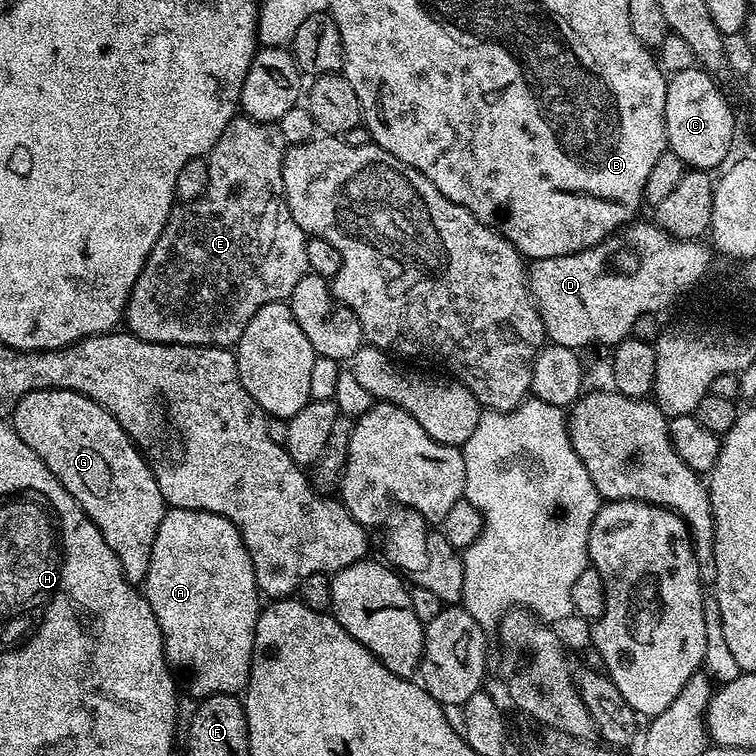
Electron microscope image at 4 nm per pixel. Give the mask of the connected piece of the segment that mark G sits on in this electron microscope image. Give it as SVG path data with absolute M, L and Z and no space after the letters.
M47 388L26 394L13 410L10 423L18 438L22 438L22 442L26 442L26 446L30 446L30 450L34 450L34 454L38 454L42 462L46 462L50 474L54 474L54 478L58 478L58 482L66 486L74 502L78 502L78 506L82 506L94 526L98 526L102 538L106 538L106 546L114 550L124 577L133 586L139 585L150 570L150 550L154 546L154 538L158 534L166 505L153 465L144 461L144 456L140 453L143 451L136 441L130 439L122 425L105 408L98 406L98 402L74 390Z

